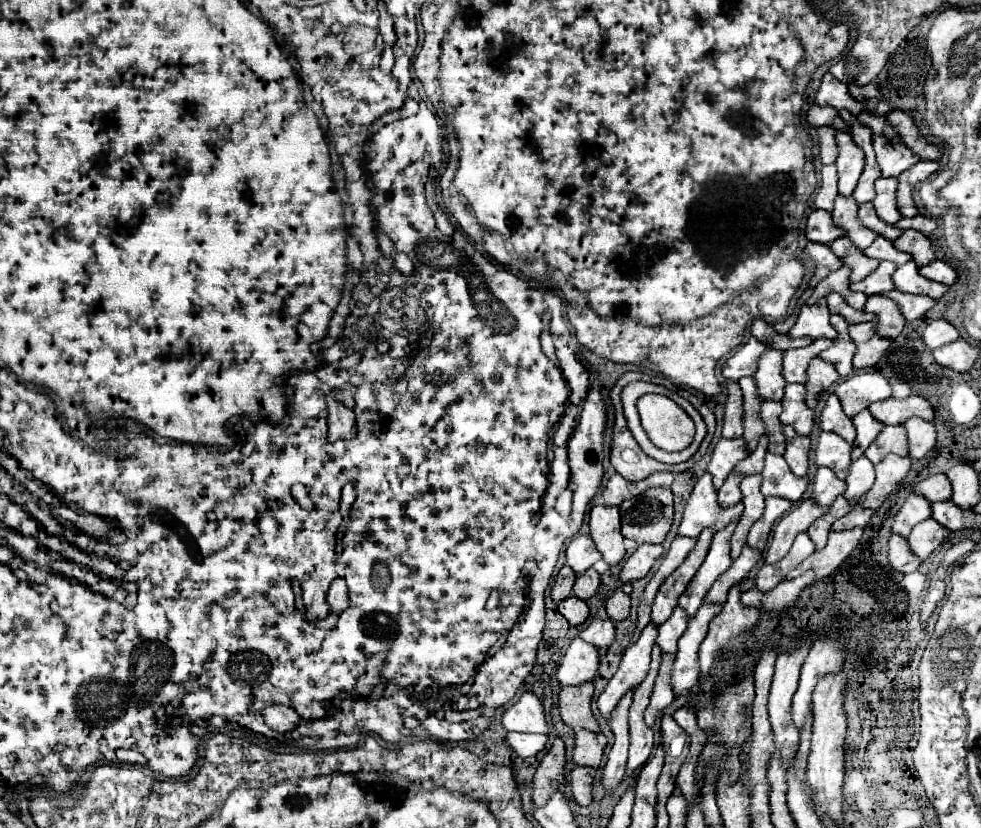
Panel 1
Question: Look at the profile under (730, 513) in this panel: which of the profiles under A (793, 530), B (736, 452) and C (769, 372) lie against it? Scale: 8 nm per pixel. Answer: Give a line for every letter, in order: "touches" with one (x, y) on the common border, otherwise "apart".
A: apart
B: touches (711, 480)
C: apart

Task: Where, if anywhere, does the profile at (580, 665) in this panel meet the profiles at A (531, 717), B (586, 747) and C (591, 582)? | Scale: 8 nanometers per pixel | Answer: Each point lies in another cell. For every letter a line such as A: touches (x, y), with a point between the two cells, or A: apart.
A: apart
B: apart
C: apart

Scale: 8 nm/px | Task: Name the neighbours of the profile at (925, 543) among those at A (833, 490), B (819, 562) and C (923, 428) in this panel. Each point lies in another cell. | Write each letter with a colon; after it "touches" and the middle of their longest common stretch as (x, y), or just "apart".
A: apart
B: apart
C: apart

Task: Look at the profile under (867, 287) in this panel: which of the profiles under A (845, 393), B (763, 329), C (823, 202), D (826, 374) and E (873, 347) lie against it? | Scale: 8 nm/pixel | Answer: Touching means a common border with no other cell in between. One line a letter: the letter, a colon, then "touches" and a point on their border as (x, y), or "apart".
A: apart
B: apart
C: apart
D: apart
E: apart

